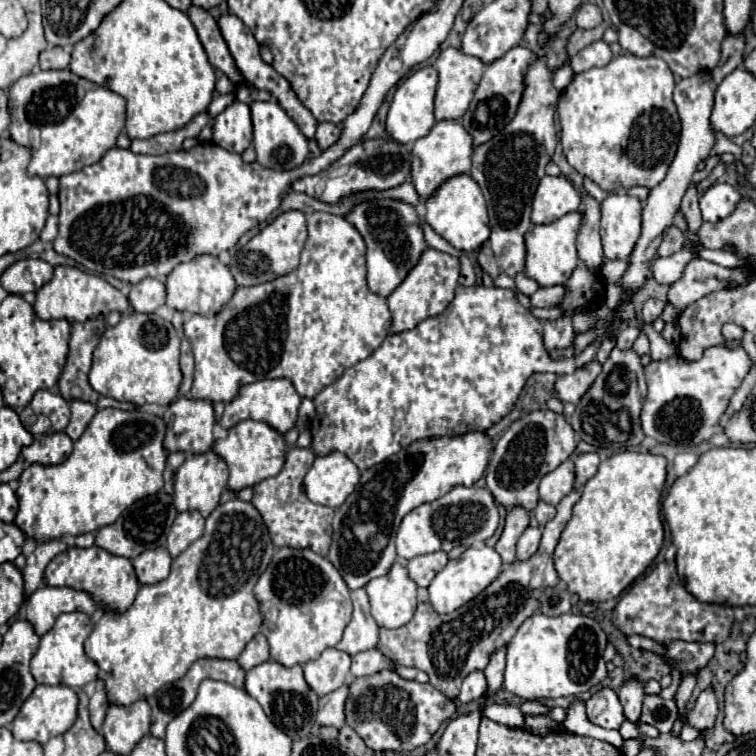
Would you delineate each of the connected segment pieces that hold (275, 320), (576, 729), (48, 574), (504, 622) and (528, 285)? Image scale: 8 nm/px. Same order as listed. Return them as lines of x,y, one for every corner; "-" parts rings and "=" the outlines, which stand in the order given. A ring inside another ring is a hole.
317,211
307,217
309,237
301,251
301,263
295,271
255,287
239,287
233,299
213,317
193,315
183,323
185,337
191,339
195,355
195,381
191,399
209,403
229,403
239,395
241,381
261,381
277,377
275,367
283,367
283,377
293,383
301,397
313,399
323,387
333,383
347,367
367,359
387,337
391,313
387,299
371,293
365,281
367,245
361,233
339,215
=
573,703
569,709
567,709
567,719
565,719
565,729
569,733
575,733
575,735
587,735
587,737
593,737
593,739
601,739
601,741
607,741
611,743
615,749
623,751
623,737
619,735
619,731
607,731
603,727
595,727
585,711
583,711
583,703
=
69,547
65,553
57,555
45,569
45,581
51,587
71,587
75,591
85,591
93,597
93,601
103,609
103,611
113,611
113,613
123,613
127,607
133,603
137,591
139,591
139,581
135,577
133,565
125,557
111,555
109,551
103,551
101,547
=
573,489
565,499
561,499
561,503
557,505
557,515
543,527
539,551
527,563
517,561
511,567
505,567
501,575
481,595
477,595
473,601
449,615
435,613
431,603
419,603
415,617
407,625
395,631
379,631
377,649
397,667
401,665
425,671
437,691
441,691
449,699
455,699
459,695
463,679
471,671
485,669
491,655
501,645
507,645
515,631
521,627
521,623
537,611
541,591
549,585
559,583
557,571
553,567
553,551
557,547
561,531
571,519
573,505
579,499
581,493
577,489
=
518,273
515,277
515,282
517,288
524,294
531,296
537,289
539,285
533,279
527,277
524,273

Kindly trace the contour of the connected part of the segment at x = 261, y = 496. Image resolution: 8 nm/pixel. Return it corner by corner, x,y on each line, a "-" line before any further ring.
291,447
285,457
285,465
281,471
257,483
253,487
253,505
261,513
269,535
277,547
295,547
295,549
313,549
319,555
327,555
329,543
331,543
331,521
333,521
333,509
323,507
317,503
311,503
303,491
303,477
313,465
315,455
311,449

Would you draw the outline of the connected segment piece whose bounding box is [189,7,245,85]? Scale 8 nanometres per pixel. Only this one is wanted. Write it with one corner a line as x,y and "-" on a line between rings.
191,7
189,19
191,19
191,23
193,23
195,29
197,29
197,35
199,35
201,43
203,43
203,47
205,47
205,51
207,51
209,63
211,63
215,69
223,71
235,85
237,85
237,83
243,85
245,79
243,79
243,75
239,73
239,69
237,69
237,65
235,65
235,59
233,59
231,53
229,53
229,47
227,47
221,31
219,31
217,21
215,21
205,9
201,9
201,7

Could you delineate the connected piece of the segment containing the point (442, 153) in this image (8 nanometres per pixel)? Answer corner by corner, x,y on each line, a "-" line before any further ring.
441,121
435,123
427,137
417,139
411,149
411,181
415,185
417,195
421,201
427,201
433,197
433,193
451,177
469,173
471,169
471,135
463,131
459,121

